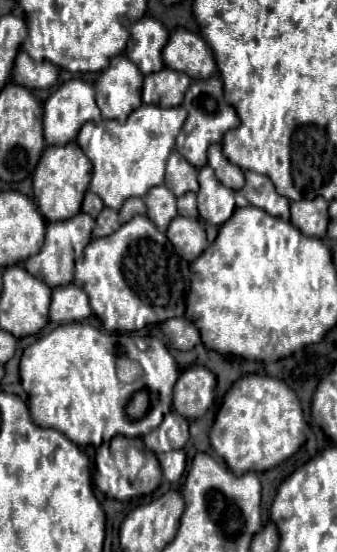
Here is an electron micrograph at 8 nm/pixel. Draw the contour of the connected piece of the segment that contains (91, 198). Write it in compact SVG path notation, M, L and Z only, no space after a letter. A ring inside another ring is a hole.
M91 191L85 193L85 199L83 199L81 207L83 213L87 213L87 215L91 215L91 217L95 219L103 207L105 207L105 205L103 205L103 201L101 201L99 195L95 195L95 193L91 193Z

